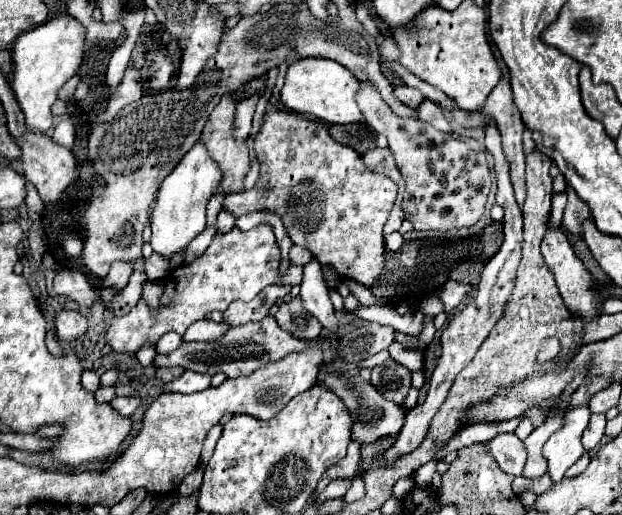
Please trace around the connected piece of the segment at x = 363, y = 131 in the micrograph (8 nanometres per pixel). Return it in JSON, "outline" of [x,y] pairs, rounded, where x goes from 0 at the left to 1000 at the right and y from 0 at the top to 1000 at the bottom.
{"outline":[[[571,237],[571,241],[548,241],[548,245],[532,245],[529,249],[535,272],[542,272],[551,283],[561,283],[574,291],[577,299],[587,299],[590,291],[603,287],[603,268],[606,256],[590,245],[587,237]]]}

